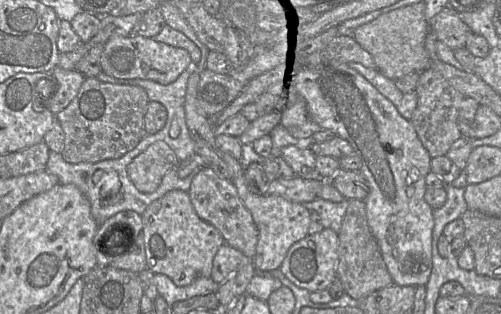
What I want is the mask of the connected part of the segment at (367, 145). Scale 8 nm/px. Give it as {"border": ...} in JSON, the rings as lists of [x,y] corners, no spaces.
{"border":[[[315,53],[309,55],[297,55],[293,59],[287,61],[286,64],[280,66],[280,71],[278,77],[285,81],[296,91],[296,98],[301,98],[307,108],[307,113],[310,119],[318,124],[321,129],[328,129],[335,133],[335,135],[348,141],[354,149],[356,155],[361,159],[360,172],[367,180],[369,193],[364,200],[366,205],[366,215],[369,228],[372,235],[376,239],[380,252],[382,254],[383,260],[387,266],[387,269],[392,277],[393,283],[400,286],[419,286],[428,282],[431,270],[432,270],[432,232],[434,228],[434,209],[426,202],[424,196],[427,190],[426,176],[430,172],[431,157],[428,151],[424,148],[421,143],[412,123],[406,120],[398,112],[397,107],[385,98],[365,77],[363,77],[359,72],[350,68],[346,62],[338,61],[322,53]]]}

